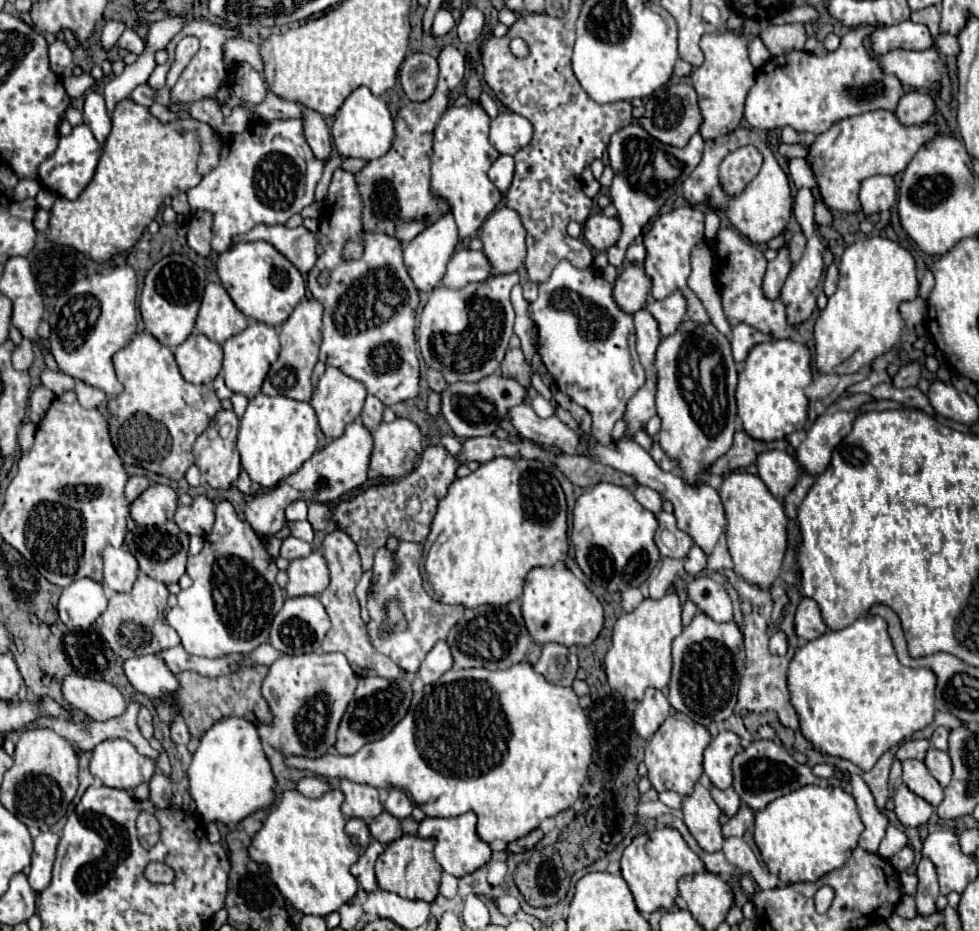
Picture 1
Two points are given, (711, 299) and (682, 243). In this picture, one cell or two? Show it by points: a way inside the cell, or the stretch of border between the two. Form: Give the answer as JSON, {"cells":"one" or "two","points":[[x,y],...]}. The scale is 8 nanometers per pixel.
{"cells":"two","points":[[704,241],[699,242],[691,252],[691,273],[687,284],[702,302],[702,305],[708,312],[710,322]]}

